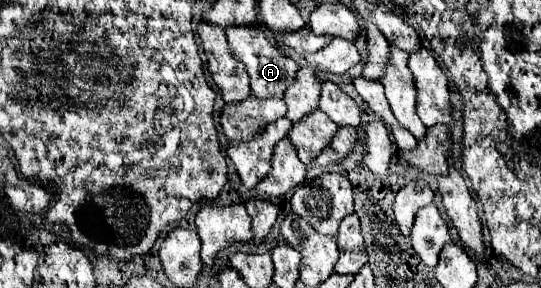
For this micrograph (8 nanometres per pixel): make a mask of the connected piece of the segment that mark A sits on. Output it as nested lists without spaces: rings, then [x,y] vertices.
[[[234,26],[226,30],[228,36],[228,44],[232,54],[244,62],[248,74],[250,74],[250,84],[252,84],[252,92],[256,98],[282,98],[284,90],[288,90],[288,86],[294,82],[300,66],[292,60],[286,58],[282,54],[280,48],[276,48],[274,42],[270,42],[266,38],[266,34],[260,30],[260,26]]]

